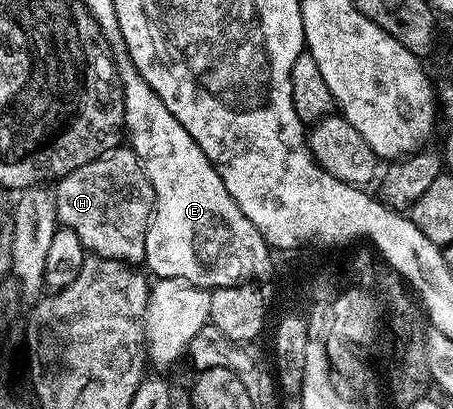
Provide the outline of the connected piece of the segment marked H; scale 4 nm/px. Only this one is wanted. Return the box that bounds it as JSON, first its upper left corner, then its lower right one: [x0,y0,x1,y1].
[55,146,153,265]

